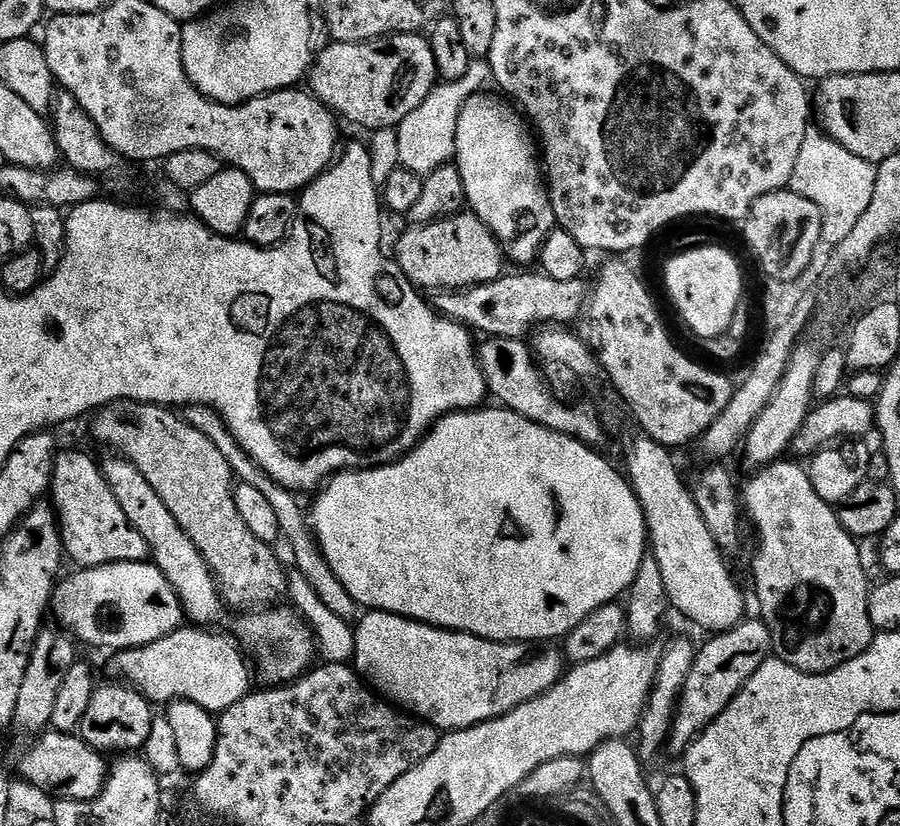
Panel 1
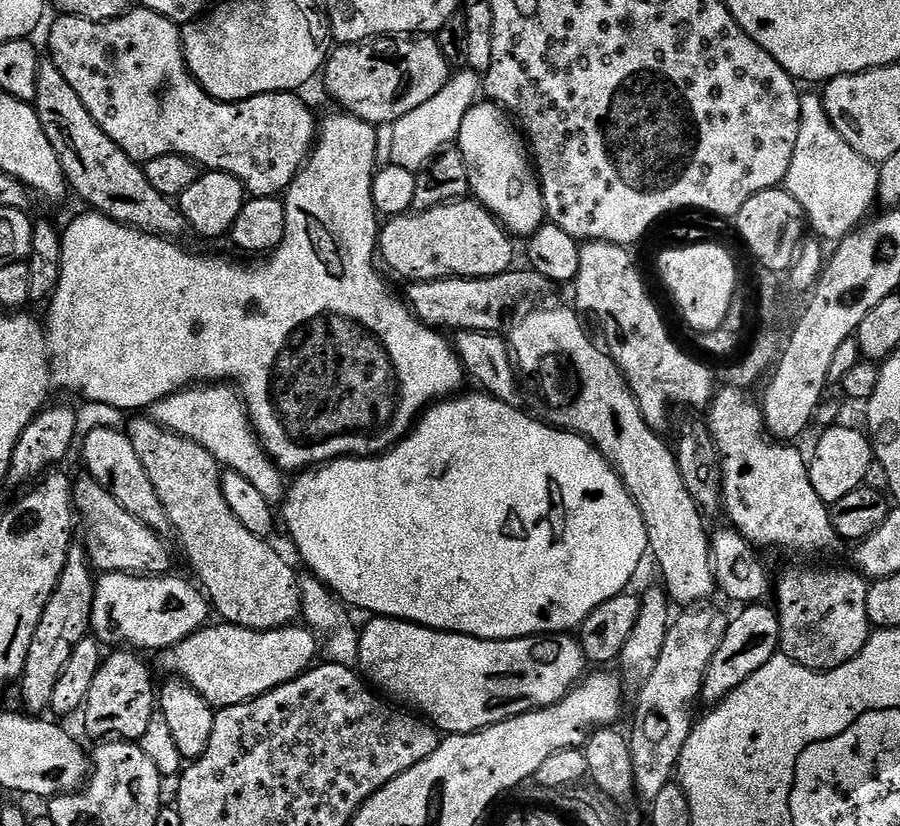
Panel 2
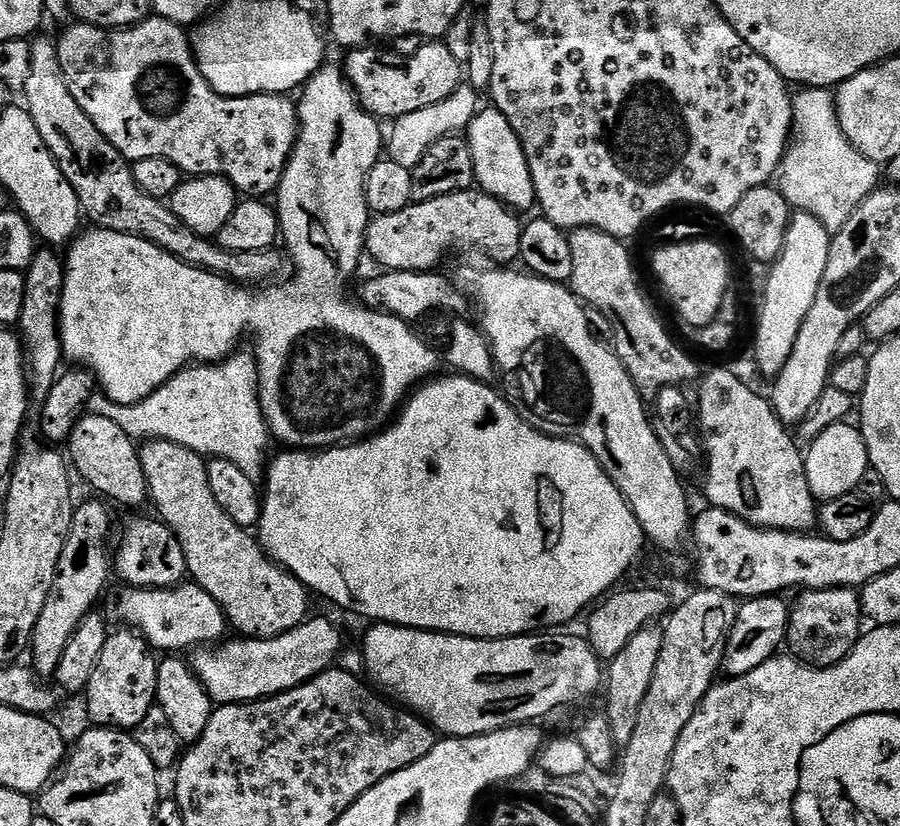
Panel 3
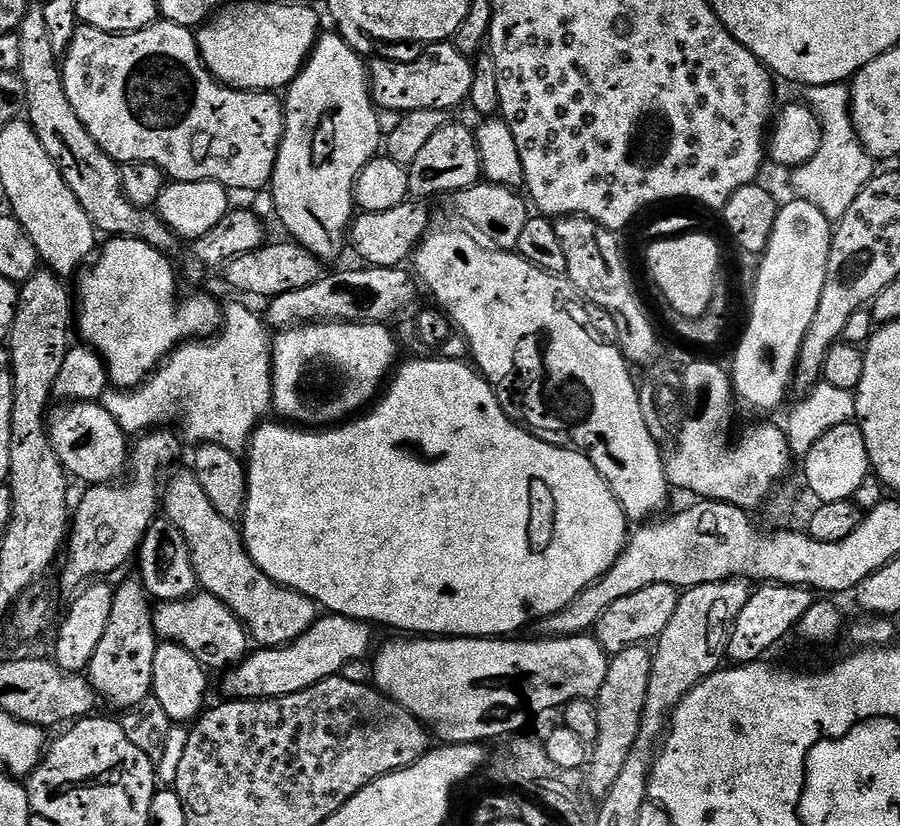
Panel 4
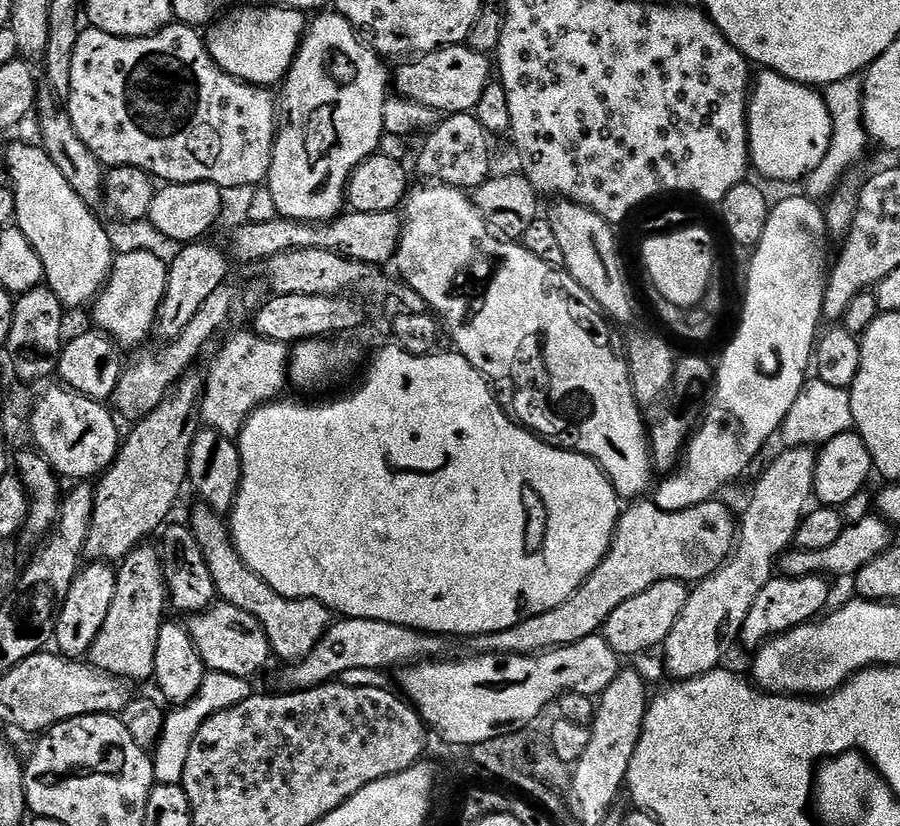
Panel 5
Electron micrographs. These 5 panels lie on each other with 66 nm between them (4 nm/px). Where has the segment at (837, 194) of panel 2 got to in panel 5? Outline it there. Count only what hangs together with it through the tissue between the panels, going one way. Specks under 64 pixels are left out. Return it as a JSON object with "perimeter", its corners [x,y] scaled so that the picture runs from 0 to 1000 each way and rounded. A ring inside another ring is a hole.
{"perimeter":[[[946,92],[931,99],[917,103],[913,115],[922,134],[924,162],[923,174],[918,190],[894,217],[894,234],[906,242],[918,240],[939,217],[938,211],[947,205],[958,191],[960,182],[966,178],[964,161],[960,156],[960,102],[959,96]]]}

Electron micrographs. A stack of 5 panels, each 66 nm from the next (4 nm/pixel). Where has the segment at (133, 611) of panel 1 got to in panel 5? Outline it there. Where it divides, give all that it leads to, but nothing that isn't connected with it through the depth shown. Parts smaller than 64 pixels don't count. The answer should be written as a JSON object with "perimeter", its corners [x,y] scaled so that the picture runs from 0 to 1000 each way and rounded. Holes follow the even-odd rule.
{"perimeter":[[[241,729],[228,741],[210,745],[207,759],[216,782],[220,782],[220,792],[224,792],[230,812],[280,821],[283,814],[297,806],[302,794],[298,769],[296,763],[291,763],[287,748],[273,743],[273,738],[264,738],[264,734],[259,731]]]}

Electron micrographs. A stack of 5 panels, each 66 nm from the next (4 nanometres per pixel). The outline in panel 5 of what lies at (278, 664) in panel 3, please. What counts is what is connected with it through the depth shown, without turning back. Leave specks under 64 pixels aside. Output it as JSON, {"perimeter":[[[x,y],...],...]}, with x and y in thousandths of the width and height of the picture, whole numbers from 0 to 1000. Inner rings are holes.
{"perimeter":[[[378,748],[356,774],[353,782],[340,792],[331,803],[317,808],[316,823],[324,835],[351,833],[354,828],[372,824],[384,811],[438,811],[443,806],[461,803],[474,797],[494,793],[499,776],[494,771],[466,765],[451,758],[433,753],[420,753],[407,748]]]}

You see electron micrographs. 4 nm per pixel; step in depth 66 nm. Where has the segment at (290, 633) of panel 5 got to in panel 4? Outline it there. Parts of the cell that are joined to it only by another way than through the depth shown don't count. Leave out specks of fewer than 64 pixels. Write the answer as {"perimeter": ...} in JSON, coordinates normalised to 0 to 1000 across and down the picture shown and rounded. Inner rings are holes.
{"perimeter":[[[217,570],[200,571],[191,582],[189,581],[186,582],[187,591],[184,586],[180,596],[180,620],[193,637],[198,637],[198,642],[202,642],[202,646],[211,661],[221,711],[230,720],[242,724],[251,732],[274,760],[277,771],[290,785],[316,785],[331,772],[336,772],[336,768],[340,768],[340,763],[344,763],[344,758],[349,758],[349,753],[353,749],[351,728],[340,719],[304,706],[284,684],[271,659],[268,640],[259,631],[247,627],[247,622],[242,622],[242,617],[238,617],[233,603],[229,603],[229,593],[224,593],[224,584],[218,577]]]}

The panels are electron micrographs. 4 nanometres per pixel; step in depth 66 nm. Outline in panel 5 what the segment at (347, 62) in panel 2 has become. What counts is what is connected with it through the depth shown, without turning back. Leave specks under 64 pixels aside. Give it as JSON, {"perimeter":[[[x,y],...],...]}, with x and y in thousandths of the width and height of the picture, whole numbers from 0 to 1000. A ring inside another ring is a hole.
{"perimeter":[[[502,53],[454,73],[458,74],[438,87],[439,110],[452,121],[481,131],[486,138],[503,140],[510,136],[524,136],[531,128],[537,110],[549,97],[548,74],[516,53]]]}

